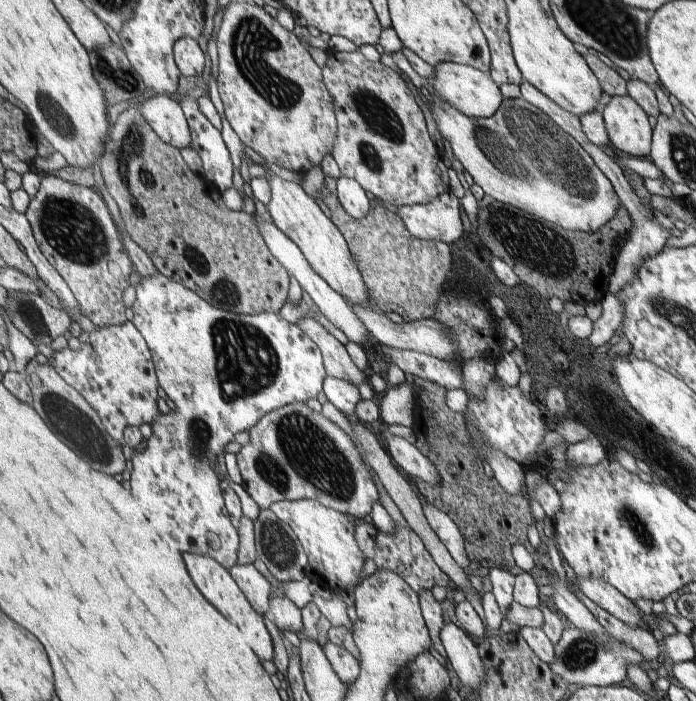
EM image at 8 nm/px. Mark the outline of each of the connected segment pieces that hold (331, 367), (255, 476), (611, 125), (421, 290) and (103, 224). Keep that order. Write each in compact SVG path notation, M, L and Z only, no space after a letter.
M310 317L302 319L297 324L322 349L327 376L345 380L360 389L369 386L369 371L360 370L350 359L346 347L329 334L323 325Z
M306 403L270 411L249 429L251 440L237 454L243 485L261 510L285 500L316 499L338 512L364 518L378 501L378 490L350 436Z
M614 95L602 112L612 148L631 157L646 158L652 144L648 115L630 95Z
M325 184L322 191L332 220L346 237L351 255L371 292L372 308L384 313L398 313L406 323L434 318L441 288L452 268L452 252L448 244L413 237L401 216L383 206L370 208L363 219L351 217L338 197L331 194Z
M44 174L37 195L29 199L25 215L42 254L66 281L83 314L99 327L128 322L122 294L130 286L133 262L124 240L120 242L116 220L100 194L92 187L70 183L56 174Z

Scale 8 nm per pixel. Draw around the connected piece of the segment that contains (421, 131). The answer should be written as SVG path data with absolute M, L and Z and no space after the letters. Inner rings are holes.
M359 50L353 53L328 51L328 61L323 71L328 90L341 104L341 109L337 111L339 138L336 139L332 156L342 175L359 181L363 189L372 192L376 199L397 207L425 205L448 193L448 168L444 166L438 148L428 134L424 114L412 88L400 78L398 72L390 70L383 60L375 63L368 61Z

